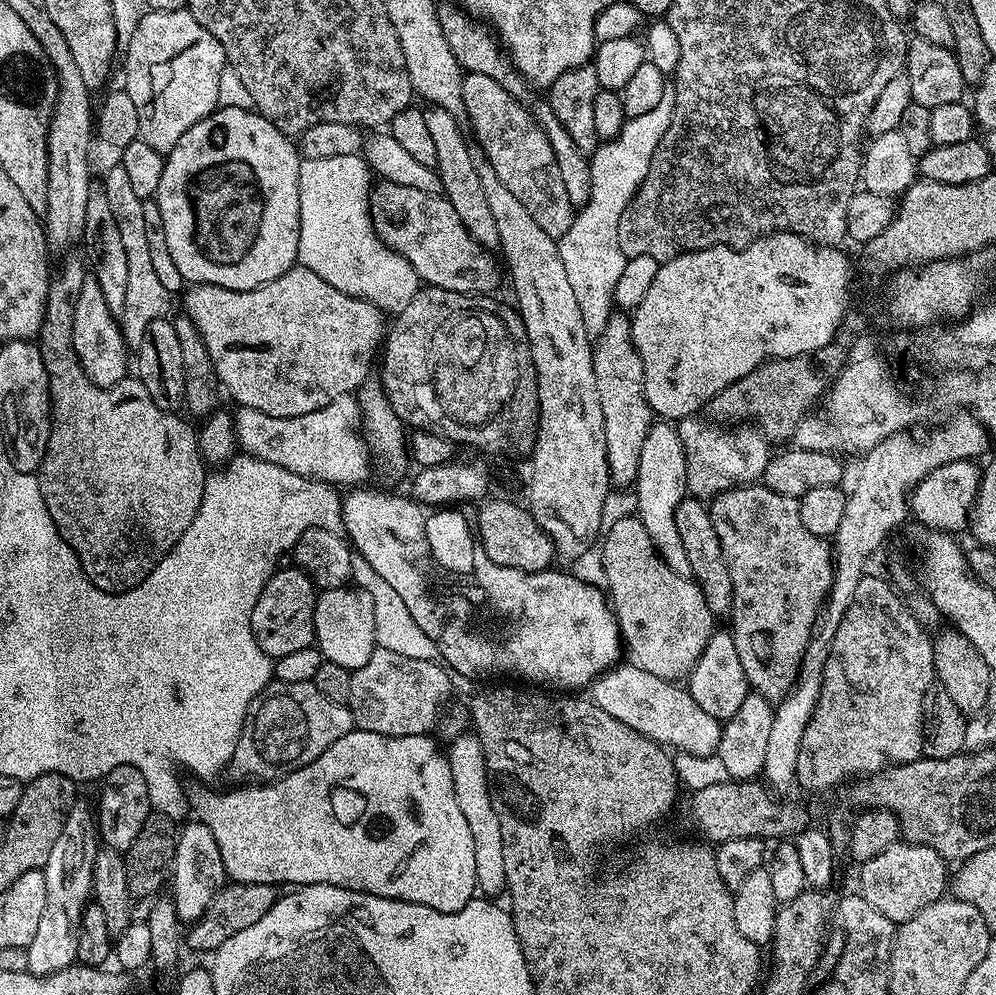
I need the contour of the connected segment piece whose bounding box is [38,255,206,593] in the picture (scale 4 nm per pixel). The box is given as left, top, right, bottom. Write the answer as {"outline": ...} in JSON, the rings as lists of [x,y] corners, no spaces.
{"outline":[[[79,255],[77,256],[70,257],[57,272],[55,269],[54,275],[48,281],[48,297],[44,303],[44,317],[38,337],[42,366],[46,366],[48,393],[52,403],[52,429],[50,438],[46,442],[46,458],[42,458],[40,463],[38,479],[42,498],[46,502],[46,510],[50,510],[50,518],[54,518],[54,526],[58,526],[58,534],[62,534],[62,538],[74,550],[86,578],[90,578],[90,582],[94,582],[94,586],[98,586],[98,590],[103,592],[128,592],[131,588],[137,588],[152,573],[154,566],[158,566],[158,562],[162,562],[162,558],[166,558],[168,551],[178,542],[178,538],[182,538],[182,534],[186,534],[190,522],[194,522],[194,518],[198,514],[198,506],[204,497],[206,461],[200,455],[197,429],[191,428],[187,424],[189,421],[183,415],[167,412],[154,406],[154,398],[150,398],[150,390],[146,390],[146,386],[138,378],[125,378],[113,388],[99,388],[89,376],[84,375],[84,368],[80,365],[80,359],[74,350],[74,310],[78,290],[82,290],[82,282],[86,279],[85,261]]]}

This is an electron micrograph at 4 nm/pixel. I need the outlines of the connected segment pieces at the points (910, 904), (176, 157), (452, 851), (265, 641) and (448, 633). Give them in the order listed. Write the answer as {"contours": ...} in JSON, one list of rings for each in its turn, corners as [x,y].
{"contours":[[[[897,842],[886,846],[886,850],[882,850],[882,854],[859,865],[858,871],[860,871],[859,895],[864,896],[866,902],[870,902],[870,906],[874,906],[874,910],[878,910],[878,914],[886,914],[886,918],[890,918],[893,925],[896,926],[905,924],[910,918],[914,918],[914,914],[918,914],[918,910],[941,899],[950,884],[949,865],[937,852],[930,850],[930,846],[918,846],[907,842]]],[[[217,107],[202,122],[194,122],[182,138],[174,146],[174,150],[167,152],[164,158],[162,178],[158,181],[158,190],[155,194],[156,205],[162,214],[162,226],[166,230],[166,246],[170,250],[170,258],[174,258],[174,266],[178,266],[178,274],[189,285],[209,284],[210,286],[222,286],[226,290],[241,292],[242,290],[254,290],[258,286],[266,286],[266,282],[274,282],[286,270],[290,270],[297,263],[298,238],[300,237],[300,191],[298,190],[298,178],[300,177],[300,161],[302,157],[297,145],[278,126],[261,116],[252,108],[222,108]]],[[[353,730],[350,734],[346,734],[342,738],[338,738],[338,742],[334,742],[334,746],[330,746],[321,756],[314,758],[314,762],[310,762],[306,766],[302,766],[298,770],[294,770],[288,776],[284,776],[281,780],[271,782],[256,782],[251,786],[232,786],[229,792],[224,792],[221,796],[215,793],[202,795],[200,800],[200,821],[199,823],[210,826],[210,834],[214,834],[214,842],[218,842],[218,850],[222,850],[222,866],[224,867],[225,877],[229,881],[238,883],[270,883],[277,886],[284,884],[292,884],[288,886],[303,886],[305,884],[329,884],[335,888],[345,888],[346,890],[354,890],[355,892],[365,892],[366,894],[374,894],[382,898],[390,898],[391,900],[405,900],[407,904],[421,904],[427,908],[433,908],[439,912],[457,912],[462,910],[462,906],[466,906],[477,895],[476,875],[474,874],[474,842],[470,839],[470,826],[466,826],[466,817],[462,814],[461,808],[458,806],[458,797],[454,794],[454,778],[450,778],[450,766],[448,765],[448,757],[432,741],[431,735],[426,736],[383,736],[382,734],[374,734],[373,732],[361,732]]],[[[289,566],[281,570],[273,571],[268,577],[266,586],[259,595],[258,602],[255,603],[251,612],[251,632],[258,642],[258,646],[269,658],[295,654],[297,650],[306,650],[313,647],[315,641],[314,614],[318,589],[313,584],[311,576],[297,566]]],[[[356,486],[351,489],[349,496],[343,497],[340,505],[340,519],[343,531],[354,549],[355,555],[361,556],[370,566],[374,566],[374,574],[379,574],[392,589],[406,602],[406,610],[410,610],[410,618],[422,626],[422,634],[434,642],[440,651],[440,660],[457,677],[466,678],[490,678],[492,676],[516,676],[520,680],[526,680],[532,686],[539,686],[546,690],[556,692],[574,692],[582,686],[591,685],[597,676],[604,675],[609,668],[617,667],[622,656],[622,637],[620,628],[616,625],[616,616],[612,613],[611,603],[606,599],[605,593],[597,585],[587,584],[573,576],[571,571],[556,572],[523,572],[514,570],[510,566],[498,566],[490,562],[490,558],[484,553],[484,548],[480,545],[480,538],[476,534],[474,520],[467,511],[456,506],[437,506],[434,504],[420,504],[412,499],[411,495],[395,496],[392,492],[375,492],[369,486]]]]}

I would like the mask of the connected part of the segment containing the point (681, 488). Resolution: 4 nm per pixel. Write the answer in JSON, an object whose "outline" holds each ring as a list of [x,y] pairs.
{"outline":[[[664,420],[655,421],[646,434],[642,453],[639,455],[638,474],[634,485],[637,508],[635,511],[646,528],[646,534],[650,535],[650,540],[654,542],[656,552],[670,570],[680,578],[691,580],[693,570],[674,521],[674,513],[688,494],[687,489],[685,452],[682,450],[681,438],[671,423]]]}

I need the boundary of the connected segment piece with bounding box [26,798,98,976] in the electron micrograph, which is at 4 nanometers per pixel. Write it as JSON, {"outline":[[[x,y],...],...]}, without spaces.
{"outline":[[[84,798],[77,799],[42,869],[46,878],[46,907],[42,909],[34,942],[30,942],[26,949],[29,956],[28,971],[33,976],[49,976],[77,963],[80,919],[92,896],[92,866],[98,851],[97,836],[93,809],[88,809]]]}

